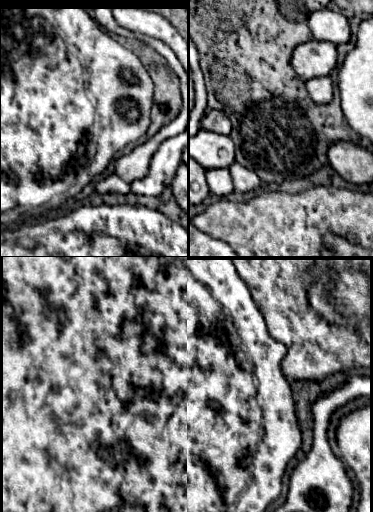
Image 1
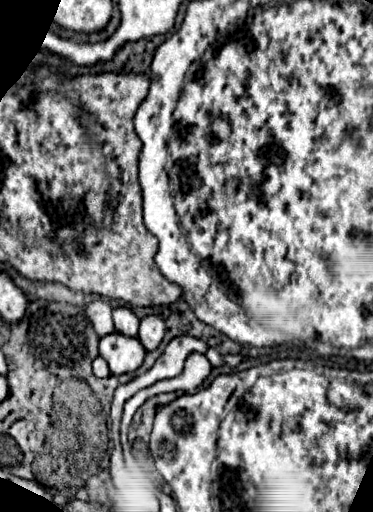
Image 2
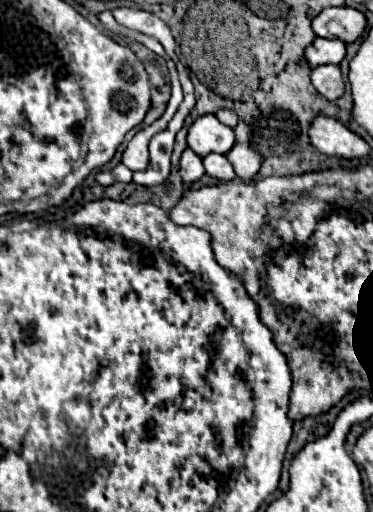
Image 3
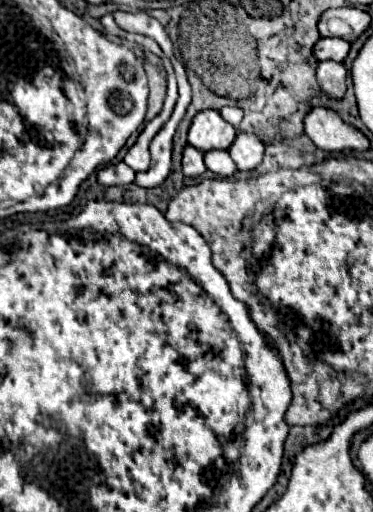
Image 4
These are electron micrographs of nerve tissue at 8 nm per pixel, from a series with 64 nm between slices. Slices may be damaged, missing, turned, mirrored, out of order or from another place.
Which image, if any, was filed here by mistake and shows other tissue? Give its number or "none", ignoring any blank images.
none

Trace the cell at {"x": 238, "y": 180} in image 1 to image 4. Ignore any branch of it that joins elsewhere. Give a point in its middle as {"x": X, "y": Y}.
{"x": 248, "y": 151}

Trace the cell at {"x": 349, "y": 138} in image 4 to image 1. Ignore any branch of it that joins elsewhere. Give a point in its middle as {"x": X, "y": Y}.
{"x": 355, "y": 163}

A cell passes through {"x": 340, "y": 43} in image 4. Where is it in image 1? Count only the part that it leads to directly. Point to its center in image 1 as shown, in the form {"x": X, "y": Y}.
{"x": 311, "y": 59}

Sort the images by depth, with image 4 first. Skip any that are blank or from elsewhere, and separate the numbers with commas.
4, 3, 2, 1

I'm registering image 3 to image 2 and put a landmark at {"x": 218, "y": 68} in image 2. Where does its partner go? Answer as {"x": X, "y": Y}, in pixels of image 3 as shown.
{"x": 231, "y": 441}

